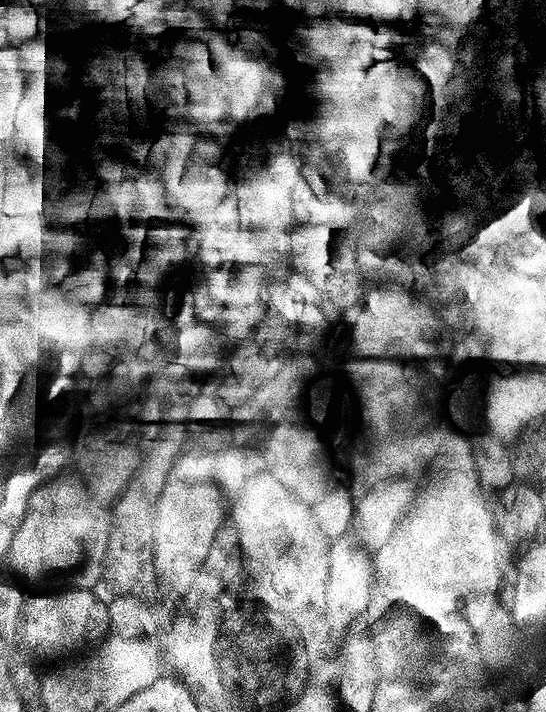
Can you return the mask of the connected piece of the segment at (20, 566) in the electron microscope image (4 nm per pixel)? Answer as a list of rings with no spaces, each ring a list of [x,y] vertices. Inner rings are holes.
[[[64,475],[34,490],[26,514],[18,522],[18,530],[14,530],[6,563],[21,576],[21,581],[69,576],[75,587],[92,588],[102,580],[109,509],[89,492],[83,479]]]

